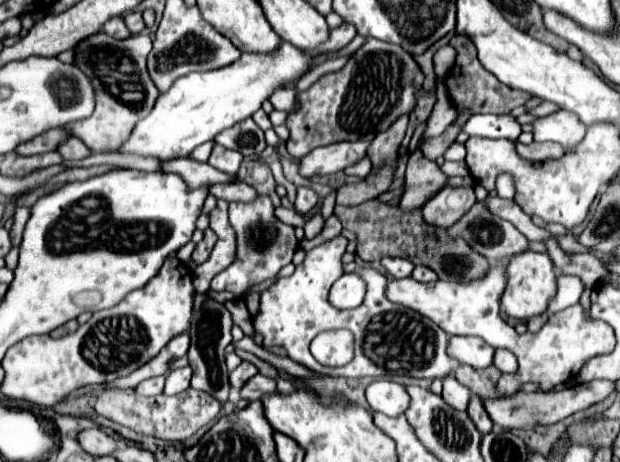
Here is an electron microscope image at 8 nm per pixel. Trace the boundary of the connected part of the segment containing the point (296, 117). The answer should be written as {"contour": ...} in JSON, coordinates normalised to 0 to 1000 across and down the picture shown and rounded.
{"contour":[[[592,82],[569,126],[547,156],[518,165],[498,195],[482,199],[485,234],[463,255],[469,286],[463,329],[473,342],[489,342],[511,316],[537,307],[598,307],[608,286],[624,281],[644,251],[663,247],[673,229],[669,199],[682,186],[682,156],[666,121],[640,95]]]}

